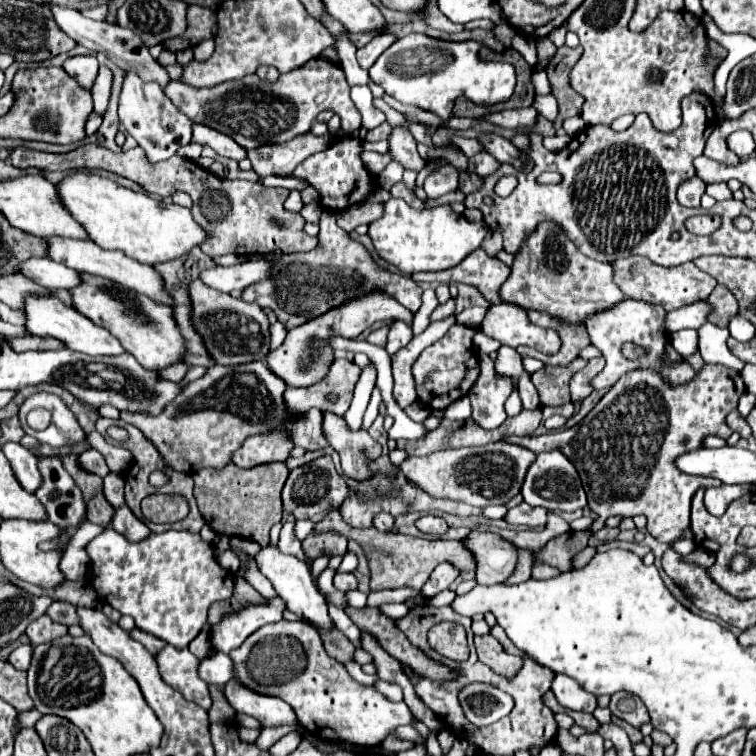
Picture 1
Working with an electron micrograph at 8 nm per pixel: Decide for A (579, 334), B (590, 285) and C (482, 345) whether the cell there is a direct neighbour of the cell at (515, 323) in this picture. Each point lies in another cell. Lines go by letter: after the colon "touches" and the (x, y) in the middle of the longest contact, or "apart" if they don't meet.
A: touches (544, 352)
B: touches (516, 303)
C: touches (490, 336)

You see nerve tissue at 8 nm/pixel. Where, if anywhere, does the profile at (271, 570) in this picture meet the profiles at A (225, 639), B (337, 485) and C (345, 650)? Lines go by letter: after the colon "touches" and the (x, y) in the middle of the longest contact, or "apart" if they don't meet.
A: touches (283, 600)
B: apart
C: touches (327, 628)

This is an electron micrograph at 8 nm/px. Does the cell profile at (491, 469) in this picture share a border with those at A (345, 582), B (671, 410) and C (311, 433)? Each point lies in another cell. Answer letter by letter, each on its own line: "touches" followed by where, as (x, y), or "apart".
A: apart
B: touches (519, 446)
C: apart

